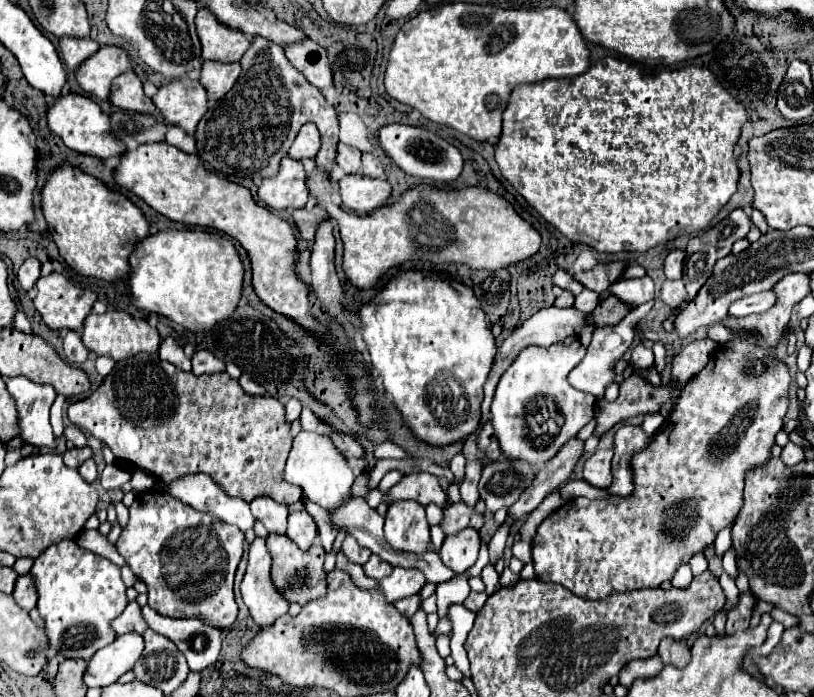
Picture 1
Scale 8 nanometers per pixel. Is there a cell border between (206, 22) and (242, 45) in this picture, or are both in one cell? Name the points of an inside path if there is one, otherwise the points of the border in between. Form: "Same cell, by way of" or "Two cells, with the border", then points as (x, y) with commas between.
Same cell, by way of (236, 47)

